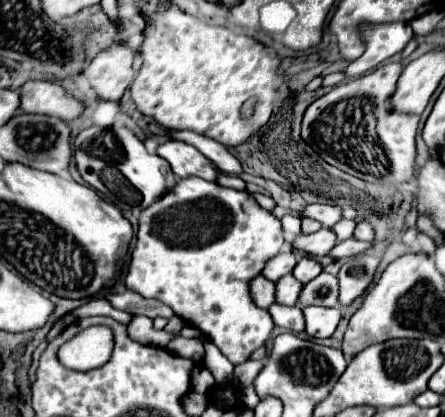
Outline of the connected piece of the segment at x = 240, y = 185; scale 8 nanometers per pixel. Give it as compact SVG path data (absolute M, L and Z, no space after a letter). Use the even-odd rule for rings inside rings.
M220 172L220 174L218 174L218 184L226 186L226 188L234 188L234 190L246 190L246 184L244 184L244 180L240 180L238 176L224 174L224 172Z

